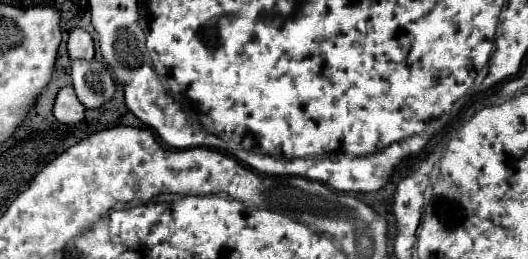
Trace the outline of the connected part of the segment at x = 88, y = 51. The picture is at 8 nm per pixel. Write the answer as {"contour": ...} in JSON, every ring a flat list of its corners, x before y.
{"contour":[[75,28,67,40,67,52,71,60,91,60,93,58,93,38,83,28]]}

